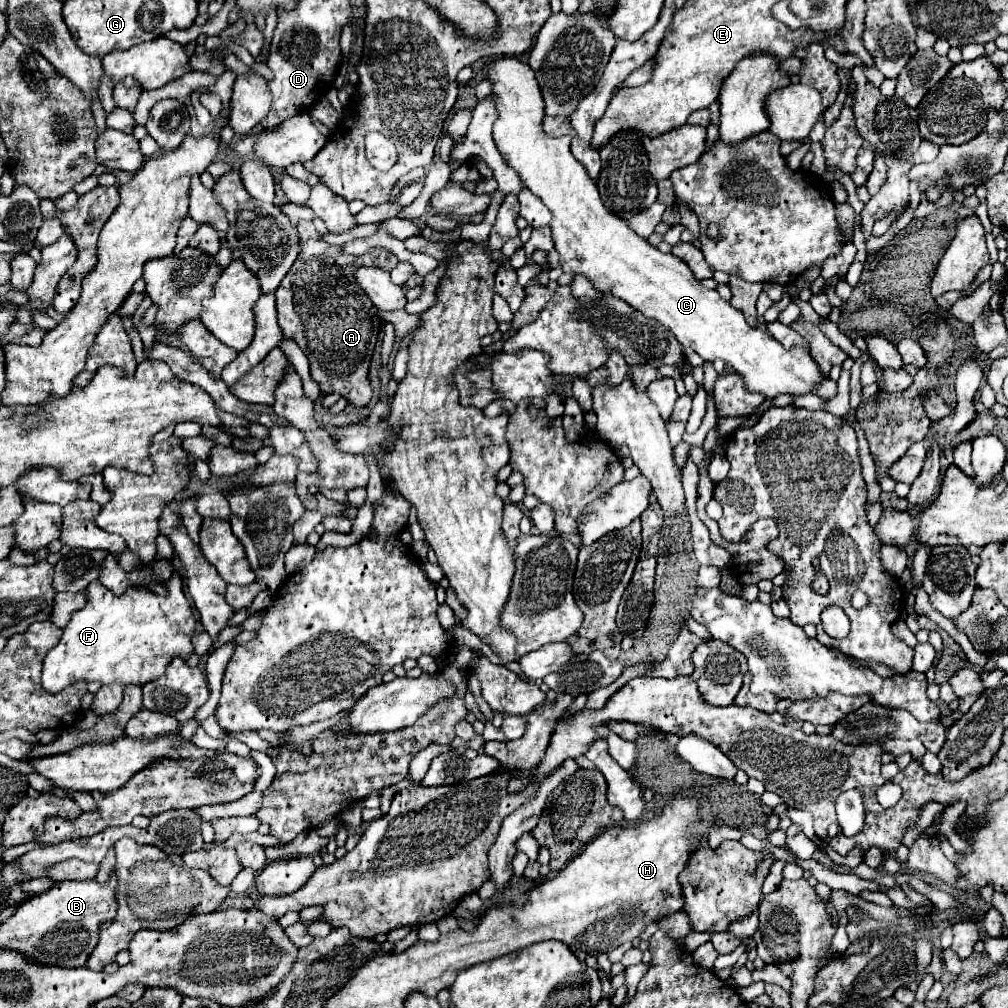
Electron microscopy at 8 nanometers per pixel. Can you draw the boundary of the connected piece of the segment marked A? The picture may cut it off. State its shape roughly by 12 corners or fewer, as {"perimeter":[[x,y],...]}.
{"perimeter":[[299,222],[299,256],[275,290],[279,326],[321,392],[371,400],[381,332],[359,258]]}

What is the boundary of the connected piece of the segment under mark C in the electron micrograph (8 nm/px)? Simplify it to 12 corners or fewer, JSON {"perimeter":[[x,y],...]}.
{"perimeter":[[525,62],[487,68],[503,160],[553,212],[563,272],[671,330],[745,390],[815,394],[809,350],[751,328],[605,210],[545,136]]}

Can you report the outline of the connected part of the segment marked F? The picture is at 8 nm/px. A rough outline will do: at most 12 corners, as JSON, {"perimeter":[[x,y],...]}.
{"perimeter":[[99,582],[43,660],[43,690],[141,686],[193,652],[169,596]]}

